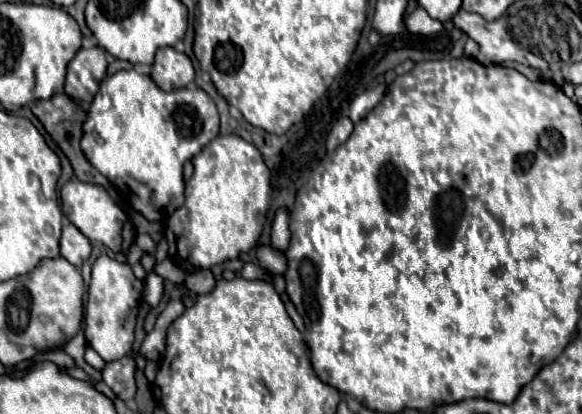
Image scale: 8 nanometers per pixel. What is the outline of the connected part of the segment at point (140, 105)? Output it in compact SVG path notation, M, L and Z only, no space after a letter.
M135 69L117 71L101 83L99 93L87 109L87 125L83 125L83 133L83 153L91 165L103 173L145 219L165 221L183 205L183 165L195 157L203 145L217 137L219 113L213 99L203 89L175 89L165 93L145 73L137 73Z

